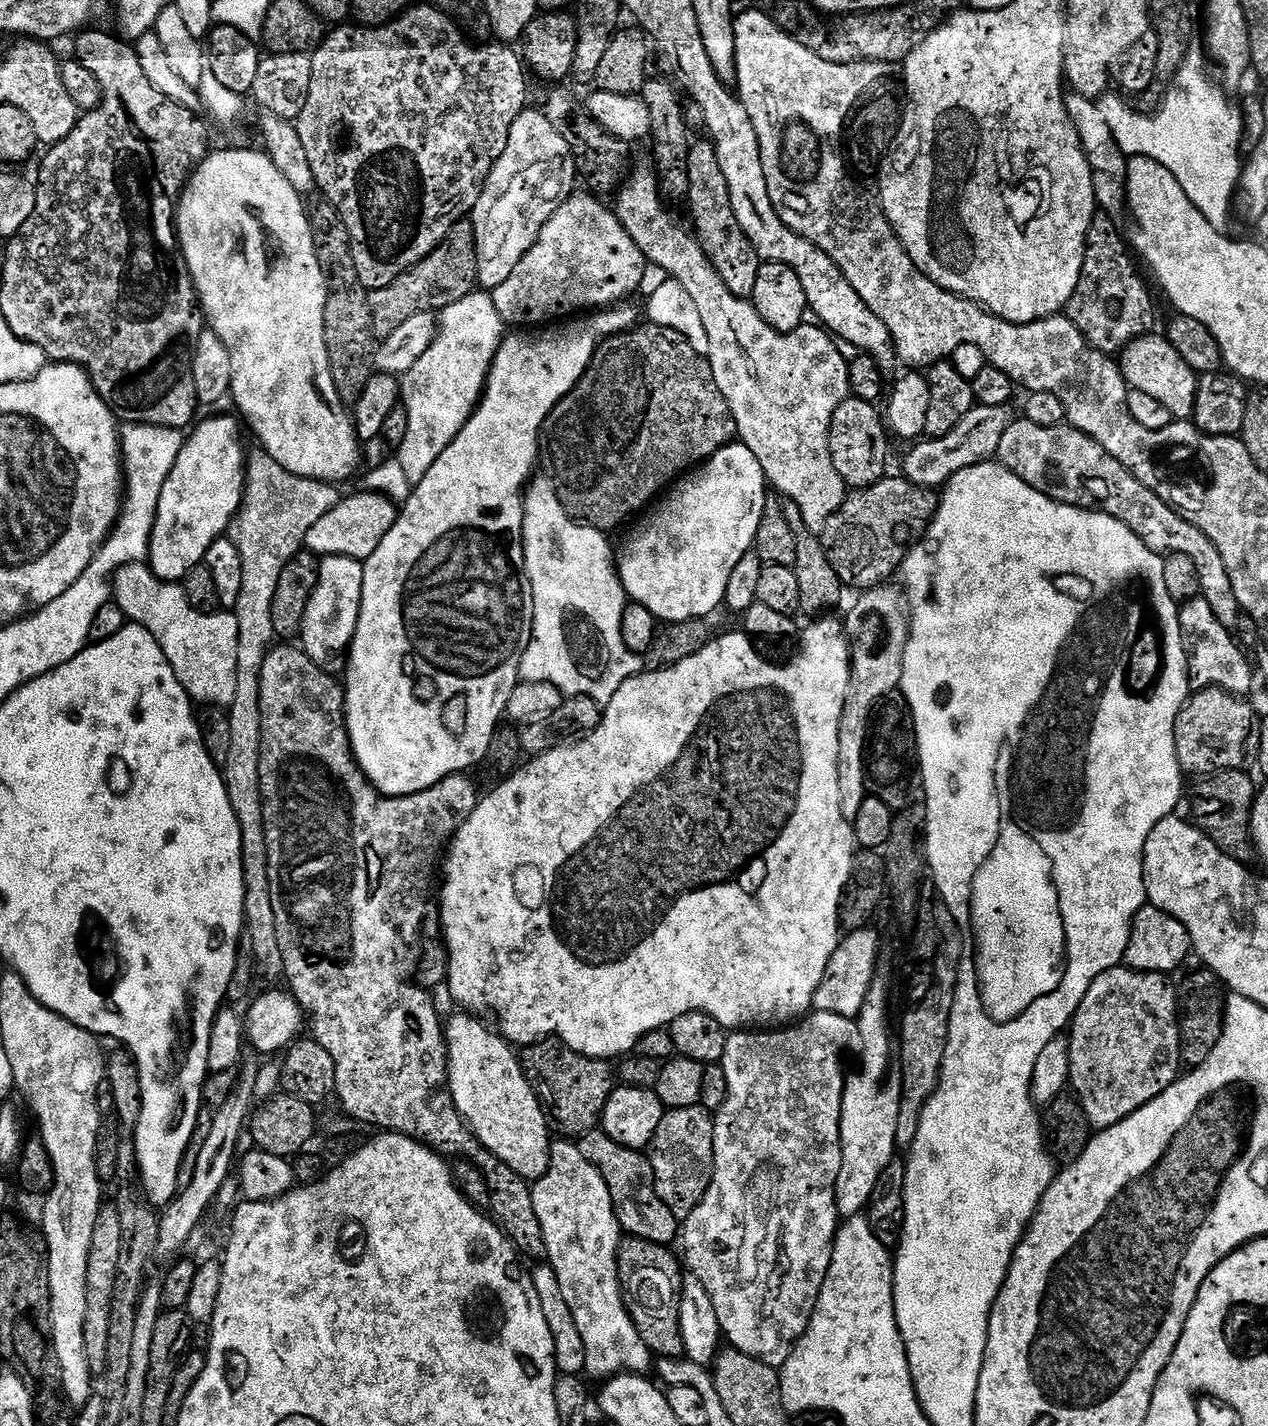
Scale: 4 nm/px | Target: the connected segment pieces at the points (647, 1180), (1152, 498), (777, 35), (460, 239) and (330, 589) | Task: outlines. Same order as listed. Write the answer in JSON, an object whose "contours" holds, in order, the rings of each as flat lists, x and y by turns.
{"contours":[[[602,1130,587,1132,579,1137,577,1148,582,1156,602,1174,621,1229,631,1236,640,1237,656,1244,671,1245,680,1232,679,1219,658,1198,652,1178,651,1164,637,1149,614,1143]],[[1027,418,1013,419,1009,428,1002,436,998,453,999,463,1010,469,1018,478,1022,478,1034,490,1046,494,1051,500,1059,504,1069,504,1075,508,1090,508,1094,512,1104,512,1107,516,1118,518,1118,522,1125,524,1150,550,1163,554,1165,557,1174,554,1186,554,1197,566,1200,579,1200,591,1203,598,1210,604,1213,612,1234,612,1241,615,1241,609,1234,589,1230,584,1230,575,1226,570,1226,563,1222,560,1214,542,1206,536,1196,522,1188,520,1182,513,1176,511,1172,505,1148,489,1121,462,1112,457,1098,442,1071,426,1047,428,1030,422]],[[748,10,733,19,735,26,736,52,736,90,746,106,754,130,758,136,768,136,764,128,768,124,843,124,847,125,849,116,859,105,859,97,868,86,883,76,899,73,899,65,880,62,832,63,814,54,796,38,789,36,769,14,760,10]],[[465,218,454,225,452,233,422,262,402,273,396,281,371,293,372,322,377,337,392,334,408,318,423,312,439,313,441,309,466,298,478,288,478,260,476,259,476,234,471,219]],[[332,555,320,560,318,586,307,603,303,618,300,644,315,664,324,672,338,674,346,664,346,653,351,647,360,617,364,565,348,556]]]}

